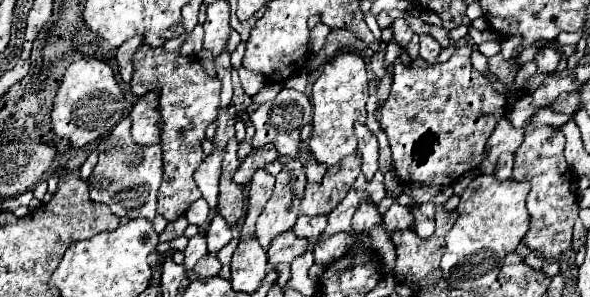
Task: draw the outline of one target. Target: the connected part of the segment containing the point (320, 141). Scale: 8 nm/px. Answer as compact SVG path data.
M339 53L331 61L323 65L319 79L313 83L313 133L309 147L315 153L317 161L325 167L333 167L341 163L343 157L351 155L357 149L357 137L353 133L353 125L365 123L367 119L367 99L369 99L369 85L367 85L367 67L363 57L355 53Z

